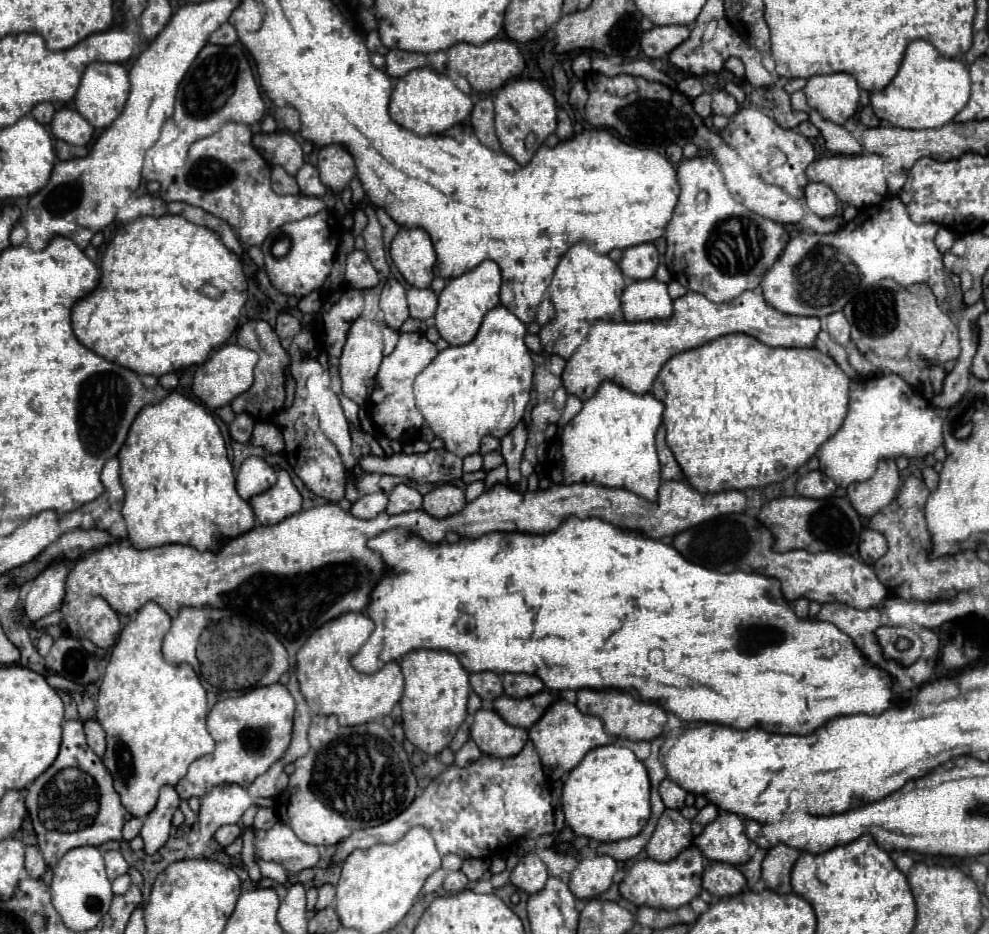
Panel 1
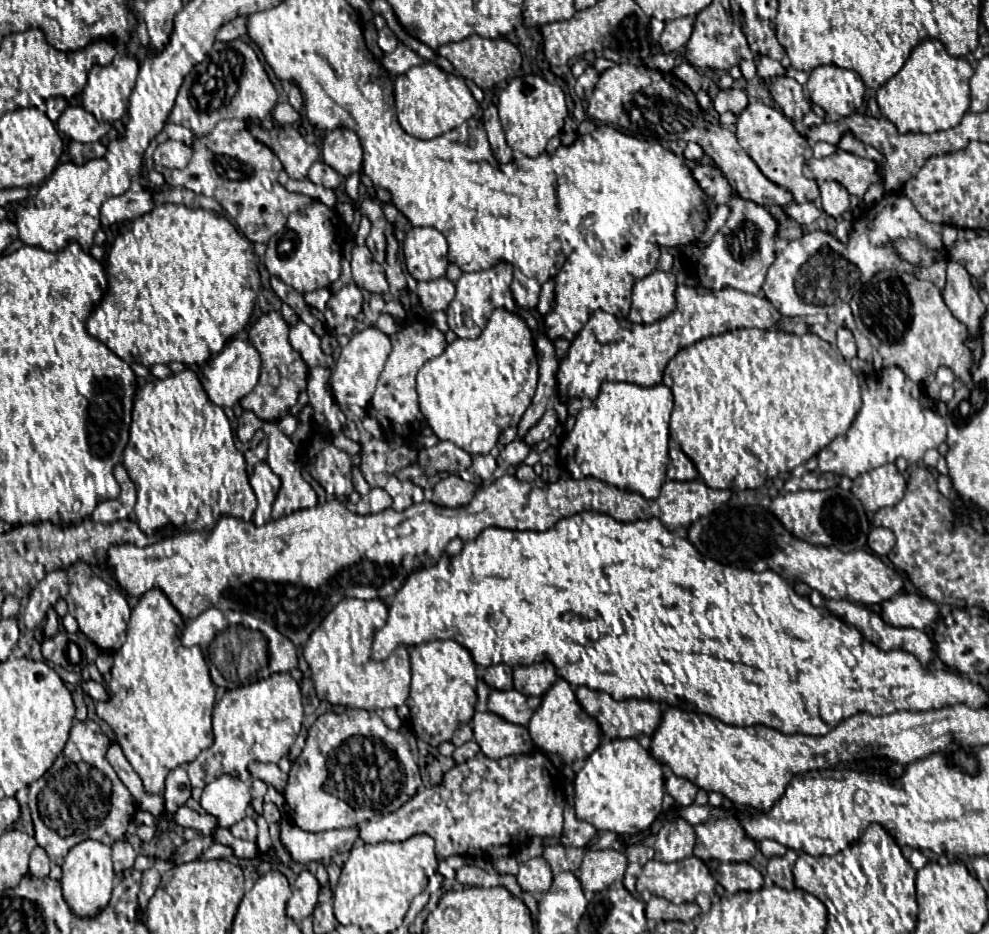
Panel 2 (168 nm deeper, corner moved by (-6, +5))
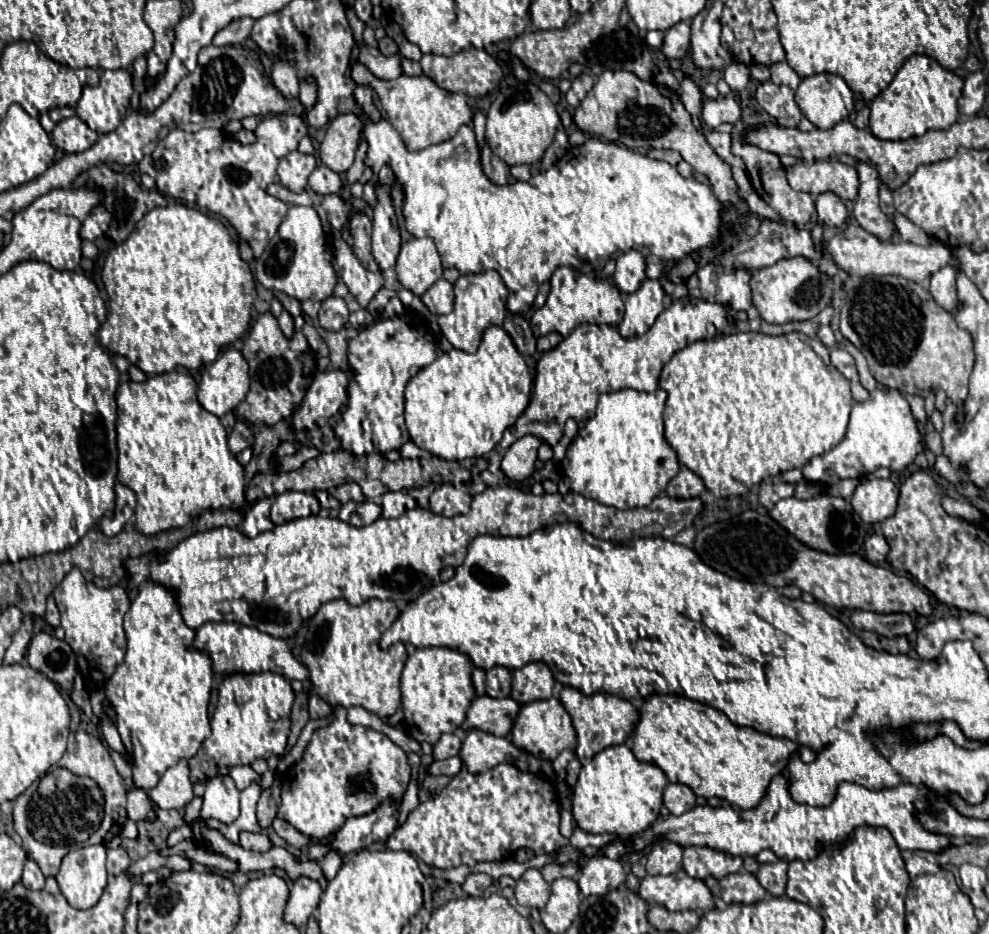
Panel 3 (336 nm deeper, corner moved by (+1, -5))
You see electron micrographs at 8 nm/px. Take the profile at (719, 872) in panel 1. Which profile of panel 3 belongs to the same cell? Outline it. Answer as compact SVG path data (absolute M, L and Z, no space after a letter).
M737 872L737 874L725 876L719 880L719 886L721 886L721 898L727 904L731 904L731 902L753 904L767 896L765 888L749 872Z

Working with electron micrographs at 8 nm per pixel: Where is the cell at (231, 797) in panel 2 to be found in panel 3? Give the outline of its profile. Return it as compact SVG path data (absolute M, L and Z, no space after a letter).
M217 776L207 780L201 818L215 818L223 824L231 824L239 816L239 790L229 776Z

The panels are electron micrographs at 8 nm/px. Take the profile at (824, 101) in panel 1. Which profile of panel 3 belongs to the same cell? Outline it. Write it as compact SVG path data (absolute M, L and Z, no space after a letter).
M823 72L803 78L795 92L795 100L801 112L817 128L833 128L837 122L845 120L853 110L849 90L851 88L841 76Z

